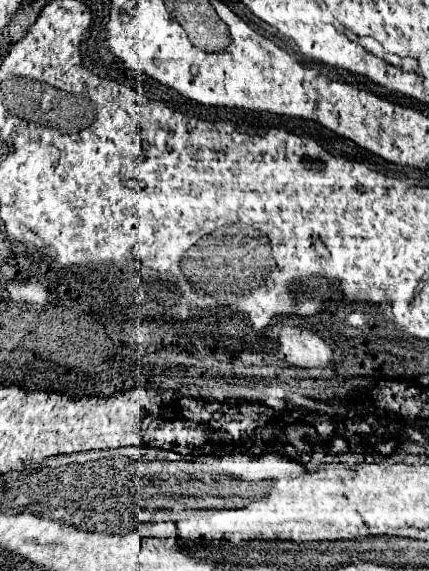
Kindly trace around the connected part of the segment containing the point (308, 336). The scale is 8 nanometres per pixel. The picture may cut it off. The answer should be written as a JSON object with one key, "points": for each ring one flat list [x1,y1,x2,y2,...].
{"points":[[284,326,278,332,276,354,280,360,288,362,290,366,300,366,300,368,316,368,316,366,322,368,334,356,332,348,324,344,324,340,318,334,296,326]]}

